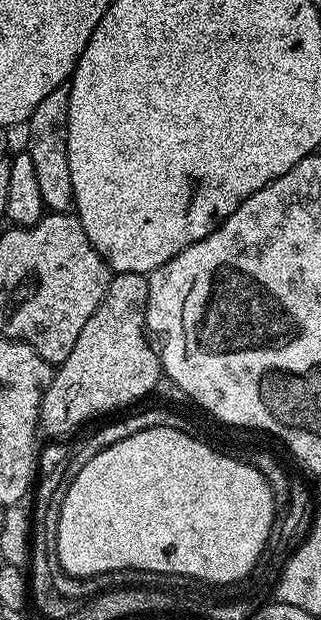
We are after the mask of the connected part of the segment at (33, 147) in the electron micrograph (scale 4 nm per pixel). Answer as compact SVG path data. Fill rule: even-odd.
M68 83L58 85L54 93L49 93L30 113L26 124L28 130L28 147L26 153L34 161L34 174L38 177L38 186L42 193L45 208L52 213L68 213L74 207L74 181L70 181L70 157L68 156L68 114L70 113L70 86Z

